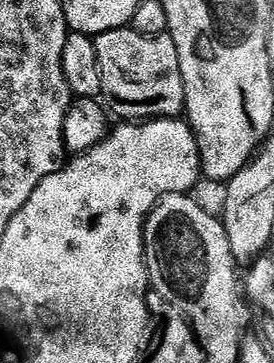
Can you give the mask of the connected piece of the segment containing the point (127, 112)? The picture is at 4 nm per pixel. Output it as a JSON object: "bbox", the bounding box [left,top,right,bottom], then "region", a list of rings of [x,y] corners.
{"bbox":[94,29,187,120],"region":[[[120,29],[96,35],[94,41],[103,95],[115,102],[120,120],[173,119],[184,114],[187,98],[185,81],[181,77],[181,57],[170,34],[152,37],[130,29]]]}

